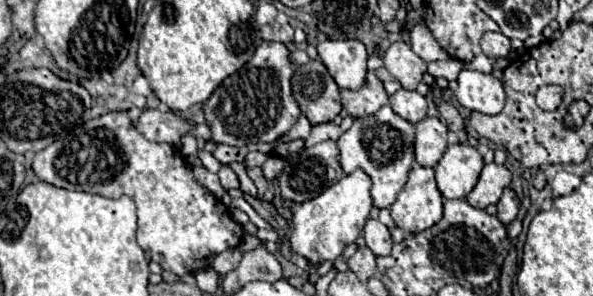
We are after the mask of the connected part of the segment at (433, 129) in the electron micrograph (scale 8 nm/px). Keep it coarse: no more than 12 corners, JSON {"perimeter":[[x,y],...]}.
{"perimeter":[[415,123],[415,161],[435,167],[447,147],[447,125]]}

